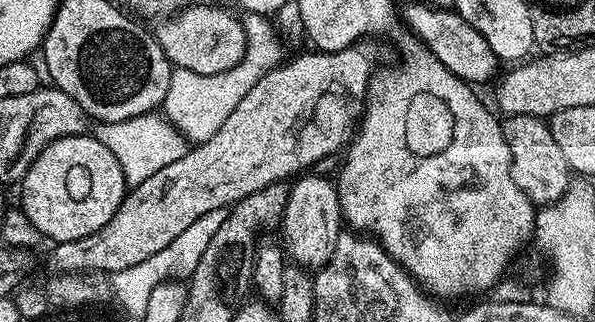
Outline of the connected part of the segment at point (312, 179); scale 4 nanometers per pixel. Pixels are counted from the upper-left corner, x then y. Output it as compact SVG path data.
M306 173L301 177L293 180L290 187L290 196L288 197L288 205L282 214L282 221L280 224L280 232L282 231L282 239L286 242L284 244L284 251L289 258L293 260L297 266L303 269L317 269L325 267L330 262L332 253L336 249L336 241L339 235L344 230L344 220L342 217L342 210L340 209L340 201L338 200L338 189L333 182L330 183L326 179L321 179L315 173Z

